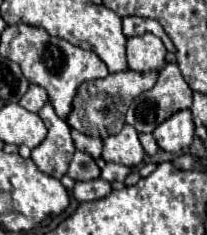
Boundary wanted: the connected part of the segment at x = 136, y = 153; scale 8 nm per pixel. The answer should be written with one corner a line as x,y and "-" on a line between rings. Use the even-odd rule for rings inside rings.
123,126
119,134
113,134
103,142
105,162
117,162
131,168
131,166
139,166
143,158
145,158
145,152
139,142
139,134
133,126

